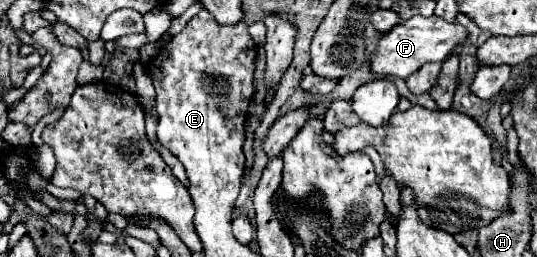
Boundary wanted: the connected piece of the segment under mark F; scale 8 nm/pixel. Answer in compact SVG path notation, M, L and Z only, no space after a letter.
M412 16L406 22L400 22L398 26L394 26L388 34L382 36L378 50L372 54L372 72L380 74L380 76L398 76L398 78L408 78L410 74L414 74L420 66L424 66L426 62L442 62L454 48L458 48L466 38L468 38L468 30L458 22L446 22L444 18L438 16Z

